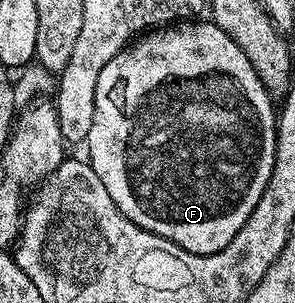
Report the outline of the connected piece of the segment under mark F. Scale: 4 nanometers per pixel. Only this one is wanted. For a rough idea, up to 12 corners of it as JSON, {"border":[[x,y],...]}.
{"border":[[209,19],[99,71],[89,166],[192,253],[247,223],[274,98]]}

